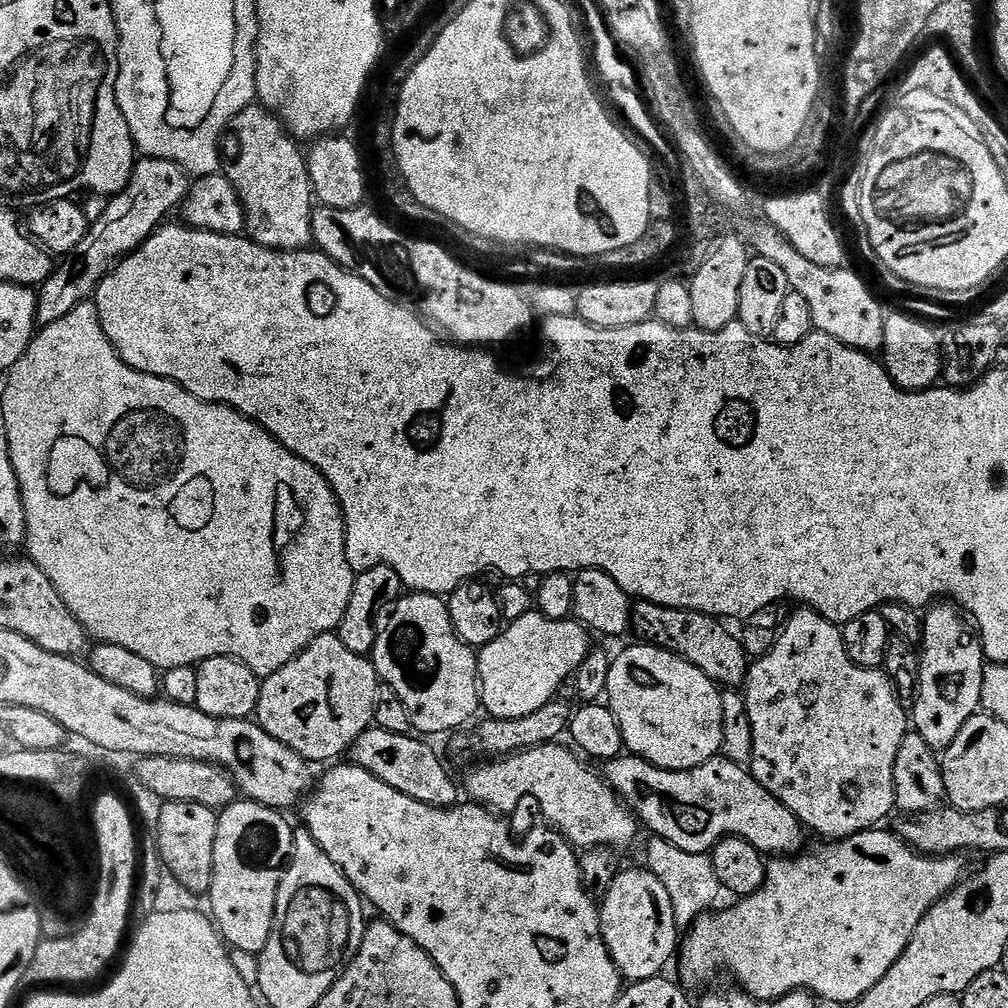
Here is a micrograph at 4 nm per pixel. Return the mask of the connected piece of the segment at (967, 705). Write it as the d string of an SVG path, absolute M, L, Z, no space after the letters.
M937 602L922 616L922 635L918 641L920 657L920 681L916 687L916 700L910 709L910 724L916 733L938 754L958 738L958 730L970 722L972 716L981 711L982 678L986 661L984 645L980 643L977 629L970 623L969 617L955 603Z

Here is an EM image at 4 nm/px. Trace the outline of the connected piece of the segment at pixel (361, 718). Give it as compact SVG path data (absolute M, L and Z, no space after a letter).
M327 632L314 638L314 642L310 642L310 646L306 646L306 650L299 652L293 660L286 662L282 670L274 670L274 674L263 677L254 720L262 730L266 730L266 734L270 734L270 738L278 738L278 742L294 750L294 754L303 760L336 762L365 730L373 727L377 683L376 668L371 659L354 654L354 650L349 650L340 641L336 632Z

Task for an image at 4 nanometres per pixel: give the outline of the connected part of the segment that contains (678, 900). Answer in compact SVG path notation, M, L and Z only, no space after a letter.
M651 837L649 841L645 865L648 871L654 873L655 877L662 882L662 886L670 895L677 929L686 930L692 926L697 917L711 909L718 896L722 894L711 855L690 854L660 837Z

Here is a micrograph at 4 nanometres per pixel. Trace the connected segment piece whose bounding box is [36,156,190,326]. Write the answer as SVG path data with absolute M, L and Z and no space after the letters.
M145 156L137 159L126 186L105 203L106 208L97 220L91 221L82 242L78 242L71 254L57 263L52 273L39 285L36 297L37 325L58 322L58 318L66 318L74 306L91 301L96 295L96 287L110 269L138 249L168 218L166 216L183 203L189 187L189 175L176 163Z

